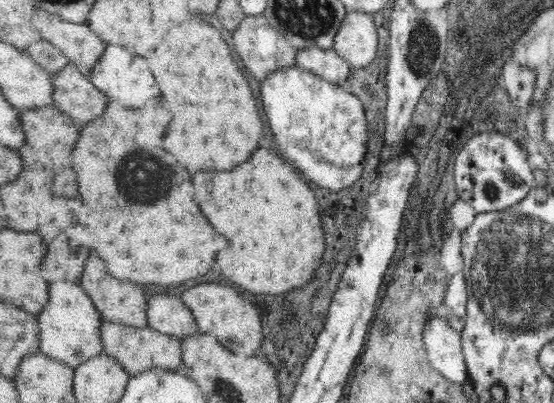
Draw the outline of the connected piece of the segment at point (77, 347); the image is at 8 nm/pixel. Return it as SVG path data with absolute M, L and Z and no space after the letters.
M69 281L54 282L49 284L48 293L48 303L36 315L40 352L73 368L103 352L99 331L102 316L81 284Z

